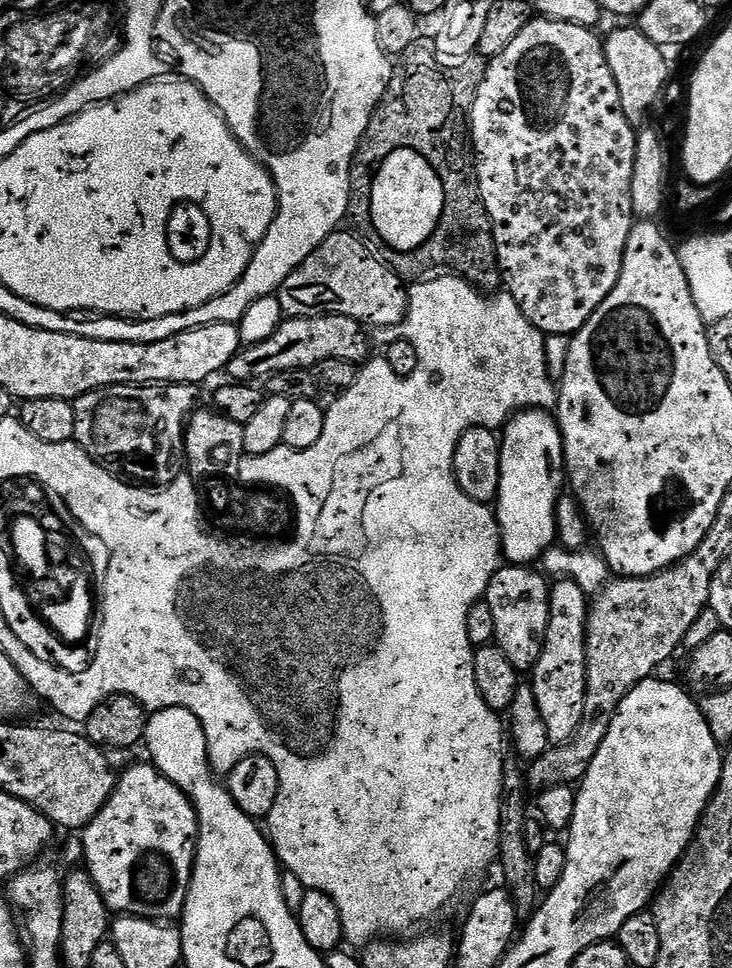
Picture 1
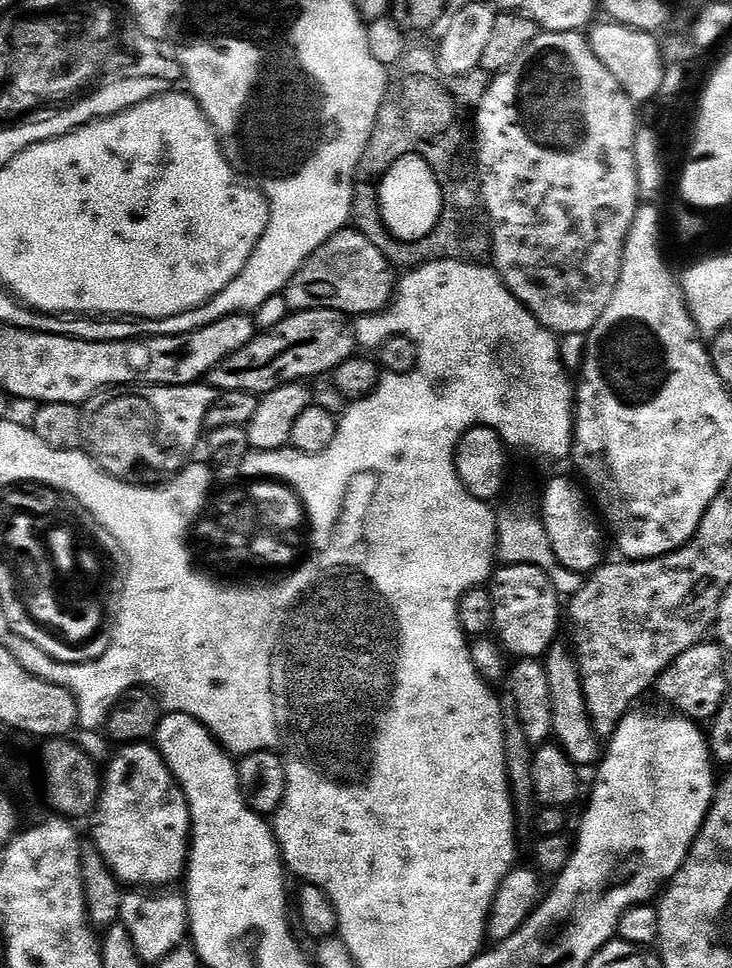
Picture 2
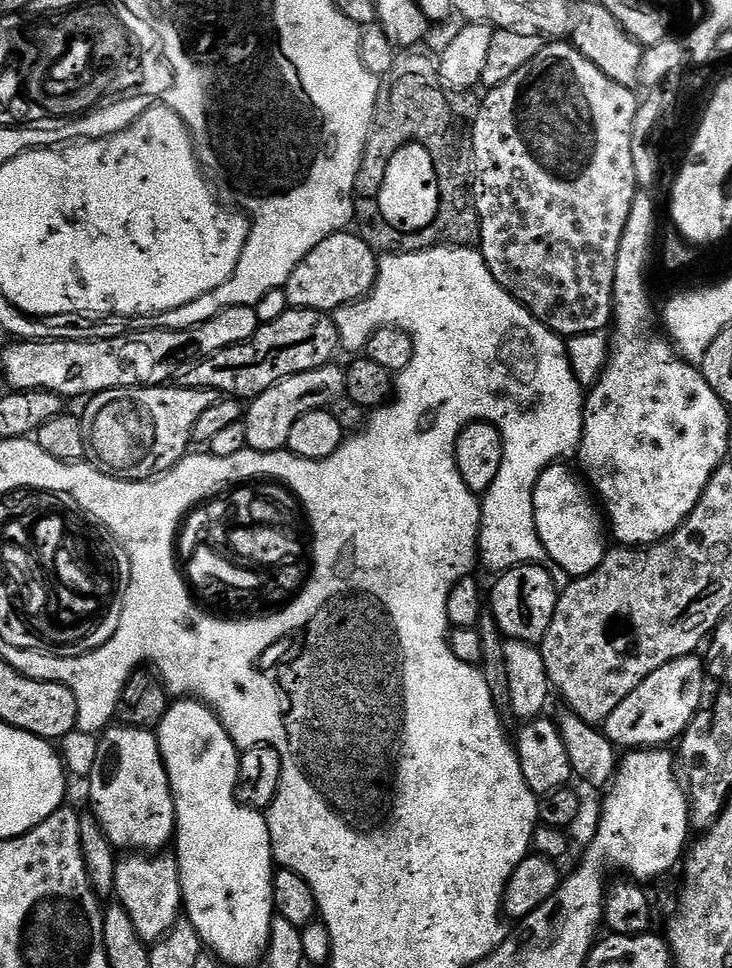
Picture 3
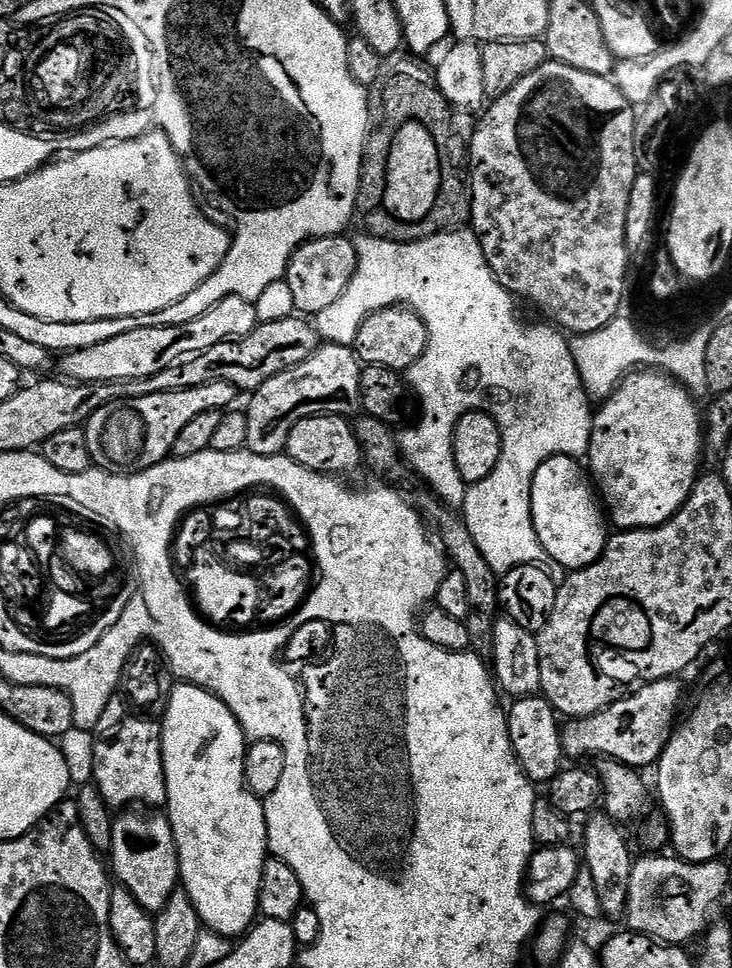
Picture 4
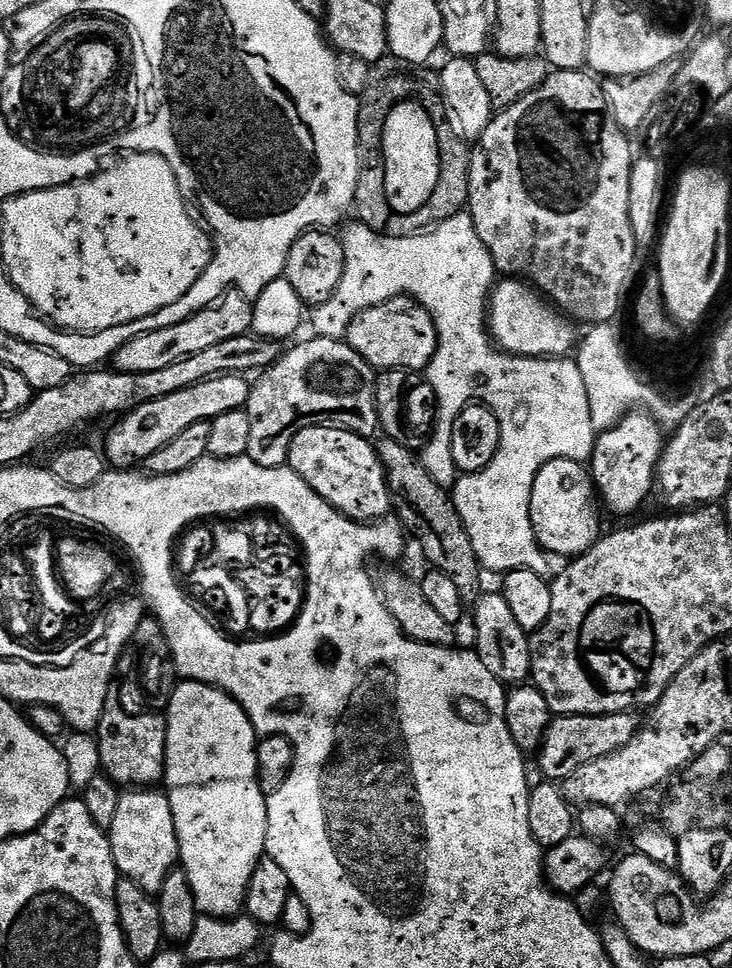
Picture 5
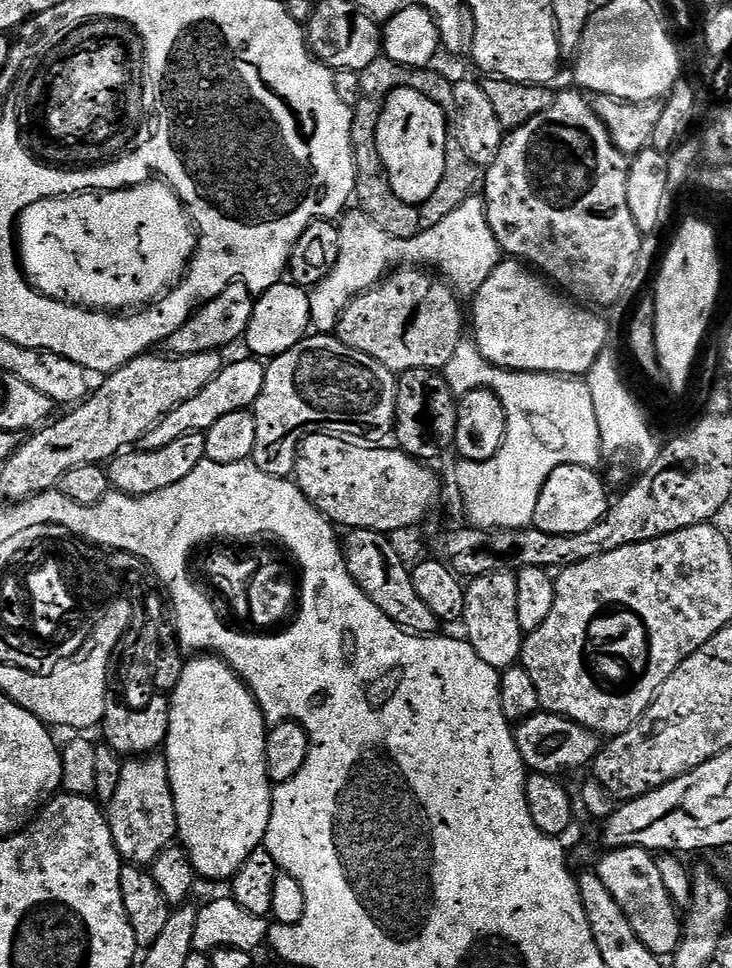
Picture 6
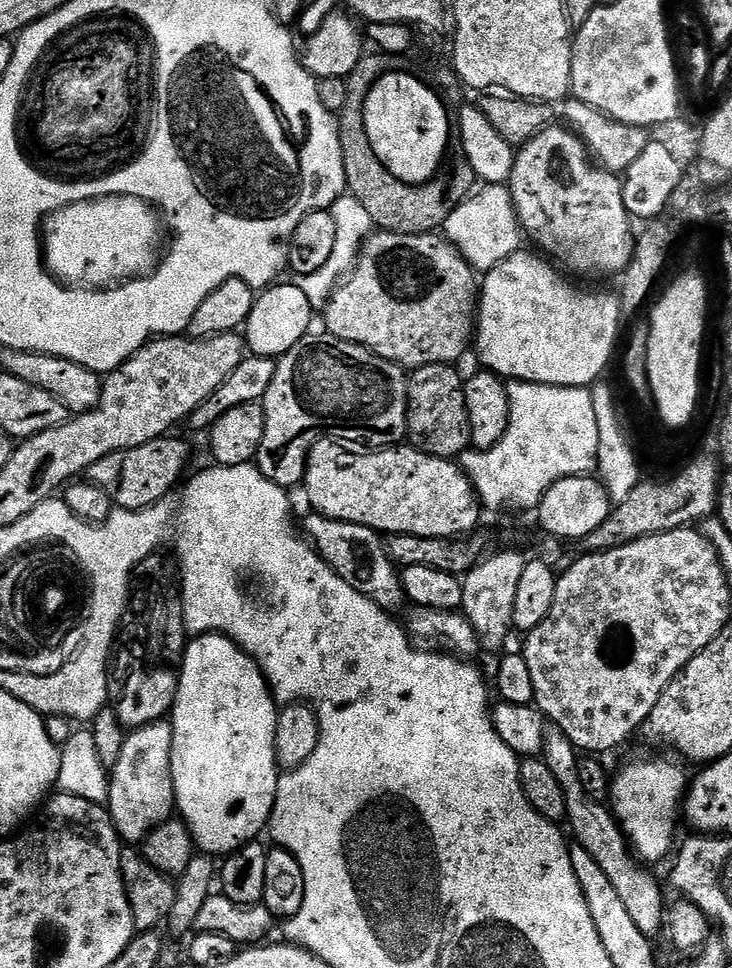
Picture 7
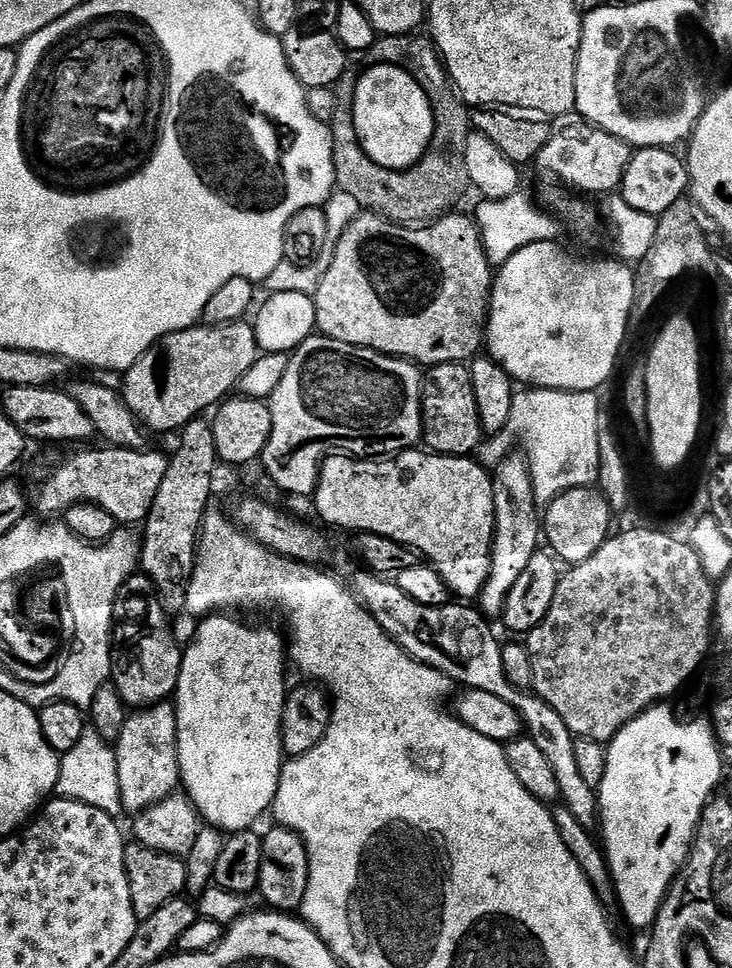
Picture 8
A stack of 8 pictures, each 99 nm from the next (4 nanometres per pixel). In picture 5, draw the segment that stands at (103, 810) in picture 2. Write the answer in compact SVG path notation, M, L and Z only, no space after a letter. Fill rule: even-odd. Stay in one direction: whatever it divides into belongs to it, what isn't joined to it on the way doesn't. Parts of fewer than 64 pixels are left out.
M119 687L108 690L100 725L94 733L100 744L100 767L103 775L118 786L143 788L156 786L164 779L164 751L168 741L168 721L156 712L140 712L135 716L124 709ZM128 784L128 785L124 785Z

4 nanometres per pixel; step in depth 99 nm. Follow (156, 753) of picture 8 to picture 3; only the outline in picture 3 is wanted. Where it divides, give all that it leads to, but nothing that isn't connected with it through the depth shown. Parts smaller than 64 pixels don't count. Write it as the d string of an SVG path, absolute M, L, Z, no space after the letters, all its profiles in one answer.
M124 854L116 861L116 873L114 874L114 896L122 905L130 918L134 921L134 926L138 929L138 934L149 946L155 944L162 934L166 934L182 916L182 905L184 895L182 894L182 882L180 881L180 867L172 854Z

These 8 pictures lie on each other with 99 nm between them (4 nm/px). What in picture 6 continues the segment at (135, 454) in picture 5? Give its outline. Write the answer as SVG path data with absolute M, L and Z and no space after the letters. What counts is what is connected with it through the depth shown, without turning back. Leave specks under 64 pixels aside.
M247 358L248 360L236 360L225 363L220 373L198 394L194 394L186 402L182 402L169 416L162 417L158 423L146 433L142 441L143 447L147 450L158 450L162 446L170 446L170 442L178 442L191 432L207 432L218 418L226 414L234 414L234 410L249 411L255 405L258 394L262 394L262 382L266 382L264 373L265 365L259 359Z

